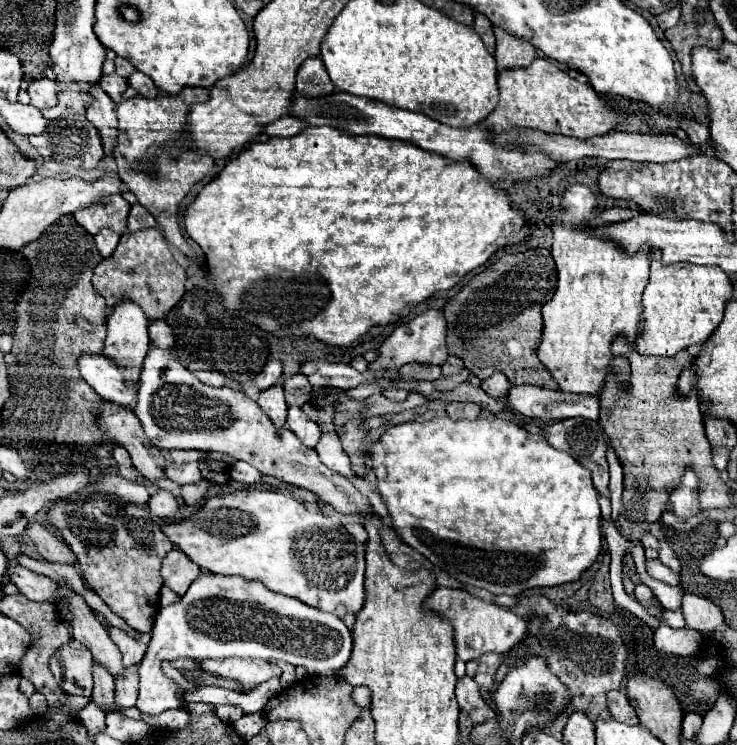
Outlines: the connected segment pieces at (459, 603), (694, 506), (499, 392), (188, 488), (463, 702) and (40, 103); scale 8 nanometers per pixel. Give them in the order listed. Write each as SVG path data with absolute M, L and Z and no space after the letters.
M438 586L426 598L424 608L440 614L442 618L446 618L452 624L456 654L464 662L476 660L478 656L482 656L486 652L506 654L526 636L526 630L528 630L526 620L520 618L518 614L514 614L510 608L502 608L502 606L496 606L492 602L484 602L484 600L468 594L466 590L458 590L458 588Z
M686 470L680 486L670 494L670 512L678 518L692 518L698 512L698 478L692 470Z
M496 372L492 378L482 380L484 392L486 392L488 396L492 396L492 398L506 398L510 386L512 386L512 384L508 382L508 378L506 378L502 372Z
M202 480L200 484L186 484L186 486L182 486L182 498L184 498L184 502L188 504L188 506L200 506L200 502L202 502L202 498L206 496L206 490L208 490L208 486L210 486L210 482L206 480Z
M464 676L464 678L458 680L458 684L456 684L456 698L458 698L460 710L470 714L474 724L480 724L480 722L484 722L488 718L496 718L496 714L484 702L478 686L474 684L474 680L470 676Z
M40 78L40 80L30 82L28 94L30 94L30 106L34 106L34 108L38 108L38 110L52 108L52 106L56 106L58 86L56 86L54 80Z

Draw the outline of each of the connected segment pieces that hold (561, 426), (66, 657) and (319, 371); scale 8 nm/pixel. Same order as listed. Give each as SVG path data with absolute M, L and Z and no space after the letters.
M568 418L568 420L560 420L560 422L544 426L542 428L542 436L546 438L546 442L550 446L554 446L556 450L562 450L562 452L570 452L570 456L574 456L584 468L588 468L592 472L594 488L602 496L610 498L610 490L608 490L608 462L606 462L606 440L604 440L604 432L600 430L598 422L586 420L586 418Z
M70 640L56 650L50 660L50 672L66 694L92 696L92 654L84 644Z
M320 358L302 362L300 372L310 380L314 388L340 388L340 390L348 390L362 382L374 382L376 378L380 378L380 374L358 372L350 364L342 364L342 362L332 364Z

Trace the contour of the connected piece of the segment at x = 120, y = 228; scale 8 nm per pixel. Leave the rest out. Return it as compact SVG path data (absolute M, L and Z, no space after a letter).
M112 194L112 196L102 198L98 204L92 204L88 208L74 212L74 218L90 234L98 234L102 228L114 230L116 234L126 234L128 212L130 212L130 204L120 194Z

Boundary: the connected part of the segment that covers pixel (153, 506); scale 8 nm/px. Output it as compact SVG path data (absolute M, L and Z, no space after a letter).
M158 490L158 492L154 492L150 496L148 508L150 508L152 516L174 518L174 514L178 510L178 498L172 492L168 492L168 490Z

